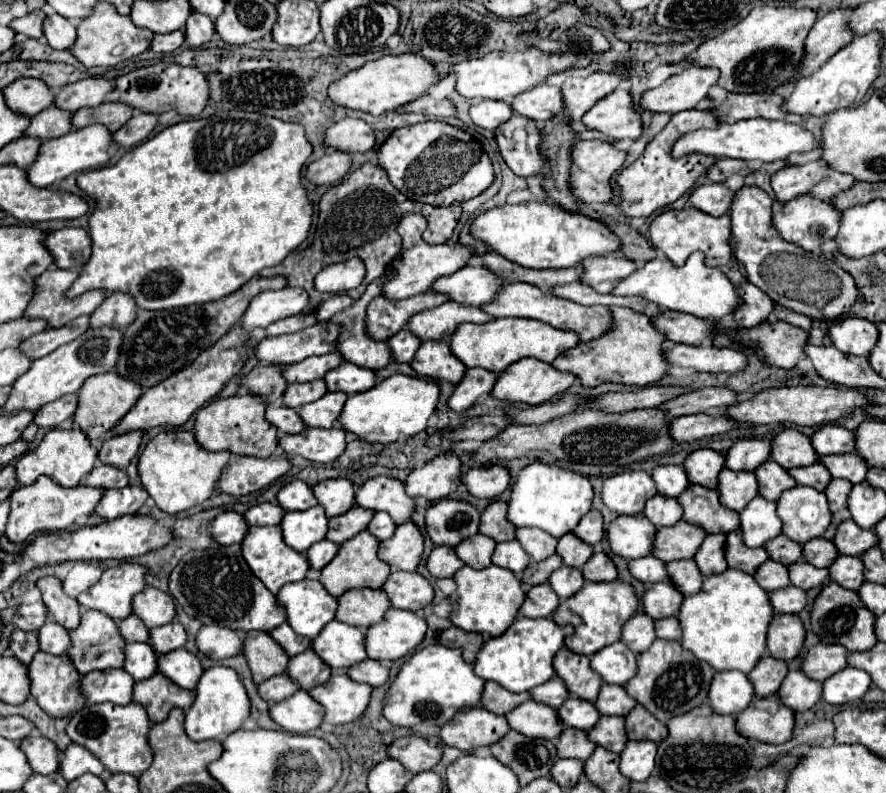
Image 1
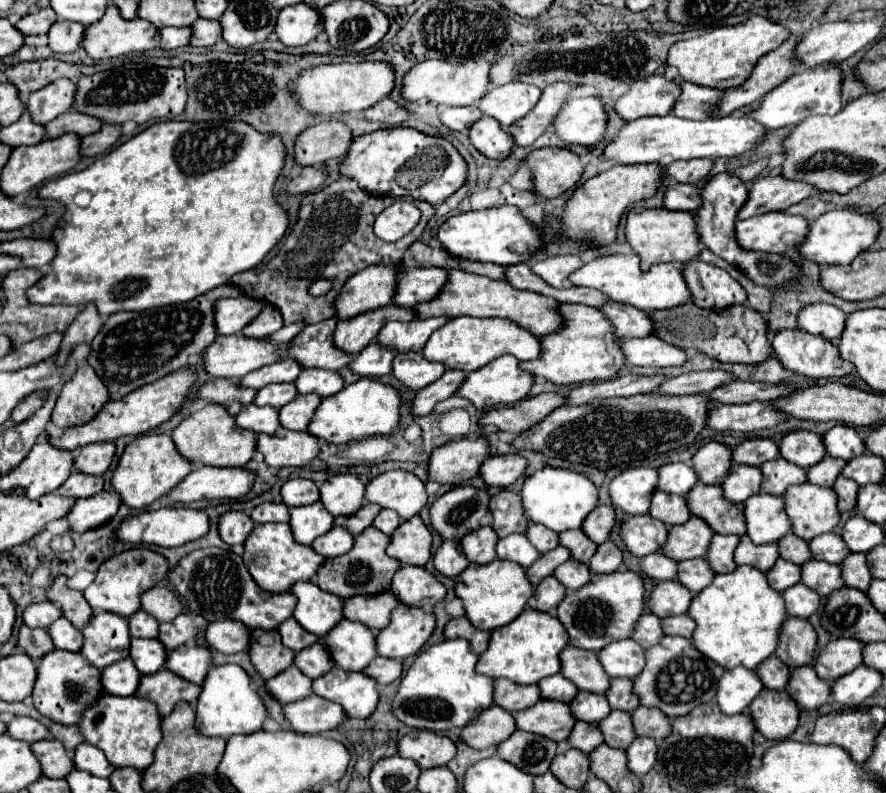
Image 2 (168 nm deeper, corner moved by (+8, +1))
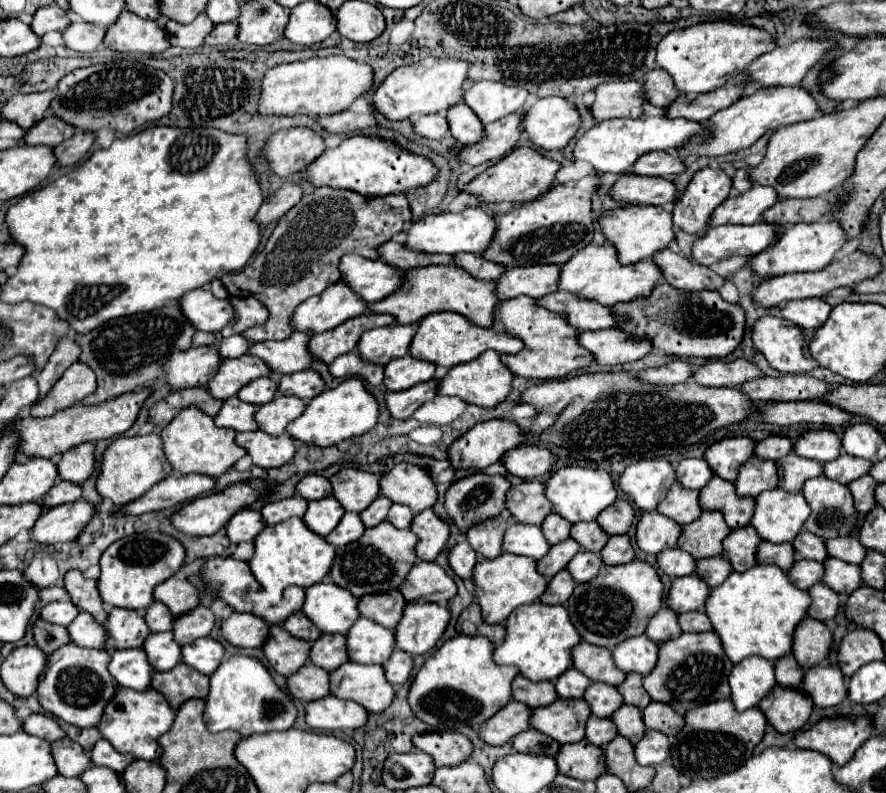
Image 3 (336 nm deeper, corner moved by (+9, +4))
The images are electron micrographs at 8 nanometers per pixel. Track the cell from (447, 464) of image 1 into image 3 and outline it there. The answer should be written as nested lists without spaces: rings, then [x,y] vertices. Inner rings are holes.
[[[492,418],[476,424],[448,450],[454,468],[484,470],[498,462],[510,448],[524,444],[526,432],[512,420]]]

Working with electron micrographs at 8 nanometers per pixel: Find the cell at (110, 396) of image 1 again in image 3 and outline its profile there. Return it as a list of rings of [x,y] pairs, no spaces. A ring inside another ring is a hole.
[[[74,362],[70,368],[66,368],[62,378],[56,382],[56,386],[52,386],[50,394],[38,400],[36,404],[32,404],[30,416],[34,418],[52,416],[68,406],[78,404],[84,396],[92,394],[94,390],[96,390],[94,372],[86,364]]]

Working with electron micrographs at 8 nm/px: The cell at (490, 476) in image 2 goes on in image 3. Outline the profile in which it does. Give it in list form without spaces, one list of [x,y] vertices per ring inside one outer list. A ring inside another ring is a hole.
[[[530,444],[516,446],[504,456],[506,470],[520,478],[542,476],[550,472],[556,462],[558,462],[558,456],[554,452],[550,452],[544,446],[530,446]]]

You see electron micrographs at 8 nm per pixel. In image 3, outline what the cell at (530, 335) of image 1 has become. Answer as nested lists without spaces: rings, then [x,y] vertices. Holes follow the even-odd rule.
[[[436,312],[432,316],[424,316],[424,320],[418,322],[418,332],[412,338],[408,354],[418,358],[418,360],[432,362],[436,366],[452,368],[456,364],[464,364],[464,362],[470,362],[470,360],[478,358],[486,350],[496,350],[500,354],[516,354],[522,348],[524,348],[522,340],[514,338],[508,332],[474,326],[472,322],[464,320],[464,316],[454,314],[454,312]],[[450,360],[456,360],[456,362],[450,362]]]

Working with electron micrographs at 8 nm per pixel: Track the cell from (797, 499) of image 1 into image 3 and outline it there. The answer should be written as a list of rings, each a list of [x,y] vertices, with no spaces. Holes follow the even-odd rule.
[[[818,476],[804,484],[802,494],[812,510],[804,524],[808,532],[814,532],[824,540],[848,536],[852,532],[856,508],[848,486],[828,480],[826,476]]]

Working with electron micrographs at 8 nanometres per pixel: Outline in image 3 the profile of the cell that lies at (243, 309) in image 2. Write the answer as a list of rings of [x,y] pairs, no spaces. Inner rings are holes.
[[[192,290],[184,294],[178,300],[180,310],[188,316],[188,320],[192,320],[192,324],[196,324],[196,330],[218,332],[232,320],[234,308],[228,300],[218,300],[210,292],[206,294],[206,290],[202,292],[204,294],[196,294],[196,290]]]

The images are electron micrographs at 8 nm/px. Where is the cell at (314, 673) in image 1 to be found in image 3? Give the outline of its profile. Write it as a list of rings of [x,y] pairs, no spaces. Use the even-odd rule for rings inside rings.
[[[322,634],[310,652],[310,662],[332,672],[340,666],[340,662],[348,662],[346,654],[346,636],[328,636]]]

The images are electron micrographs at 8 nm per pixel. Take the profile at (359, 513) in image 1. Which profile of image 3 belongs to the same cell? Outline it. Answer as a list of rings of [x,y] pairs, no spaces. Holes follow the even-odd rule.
[[[378,496],[364,512],[360,512],[360,518],[362,518],[364,526],[366,528],[372,528],[372,526],[384,522],[386,516],[388,516],[390,506],[392,506],[392,500],[388,500],[386,496]]]

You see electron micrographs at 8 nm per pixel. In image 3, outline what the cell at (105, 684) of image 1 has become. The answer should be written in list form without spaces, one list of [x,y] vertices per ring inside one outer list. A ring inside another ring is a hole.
[[[142,648],[114,652],[108,670],[120,686],[132,688],[132,690],[150,688],[152,672],[154,672],[154,668],[152,668],[152,664],[148,664],[148,658],[144,656]]]

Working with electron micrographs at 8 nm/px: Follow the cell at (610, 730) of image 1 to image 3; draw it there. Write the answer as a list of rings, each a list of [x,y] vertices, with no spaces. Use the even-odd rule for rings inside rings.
[[[624,704],[624,708],[618,708],[612,716],[614,724],[618,726],[618,732],[626,736],[632,744],[638,744],[646,732],[644,722],[642,722],[642,710],[636,706]]]

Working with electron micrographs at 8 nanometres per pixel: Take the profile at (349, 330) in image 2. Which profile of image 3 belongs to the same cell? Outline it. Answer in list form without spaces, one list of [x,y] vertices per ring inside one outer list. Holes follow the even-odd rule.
[[[366,312],[364,316],[356,316],[352,320],[348,320],[348,324],[340,324],[340,328],[332,330],[332,332],[322,332],[310,338],[308,342],[308,350],[312,352],[312,356],[324,364],[332,364],[338,356],[348,354],[356,348],[360,336],[370,330],[370,328],[378,328],[378,326],[390,326],[394,322],[394,318],[390,314],[372,314]]]

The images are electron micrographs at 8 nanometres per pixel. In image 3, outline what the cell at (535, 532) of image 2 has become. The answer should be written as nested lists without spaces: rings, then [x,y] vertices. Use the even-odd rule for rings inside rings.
[[[552,512],[552,514],[544,520],[542,530],[544,530],[544,536],[548,538],[550,544],[558,544],[558,542],[562,542],[562,540],[566,540],[566,538],[570,536],[568,526],[572,528],[572,524],[568,524],[568,520],[564,520],[562,516],[558,516],[558,514]]]

